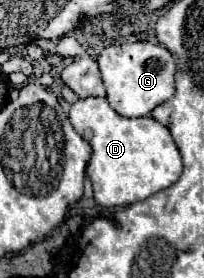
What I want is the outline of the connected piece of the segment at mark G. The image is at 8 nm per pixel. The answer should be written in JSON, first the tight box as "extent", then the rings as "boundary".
{"extent":[97,42,175,116],"boundary":[[[127,42],[127,44],[111,44],[105,46],[97,64],[103,76],[103,84],[107,88],[107,100],[115,112],[121,116],[147,116],[151,110],[165,100],[175,96],[175,60],[173,54],[161,46],[151,42]]]}

